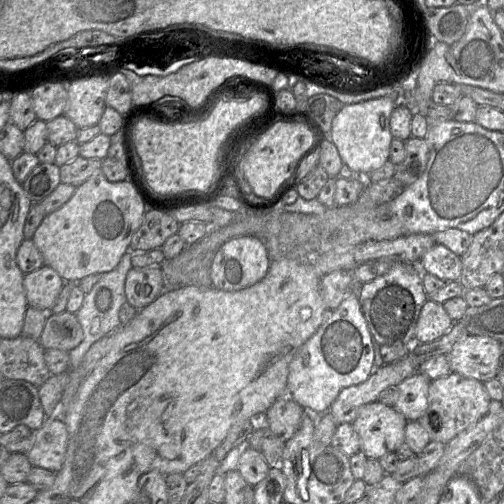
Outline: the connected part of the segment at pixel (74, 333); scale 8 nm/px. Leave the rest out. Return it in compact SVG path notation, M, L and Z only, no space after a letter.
M65 310L57 314L48 313L39 343L45 350L70 351L77 347L83 338L84 332L76 314Z

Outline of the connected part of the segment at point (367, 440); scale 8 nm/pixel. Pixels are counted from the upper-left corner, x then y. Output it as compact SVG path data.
M379 401L364 405L352 423L360 439L360 451L368 459L380 459L405 442L408 420L394 407Z

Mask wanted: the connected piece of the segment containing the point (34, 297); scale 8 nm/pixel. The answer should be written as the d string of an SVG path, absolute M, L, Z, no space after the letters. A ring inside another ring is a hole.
M48 265L25 274L23 286L28 305L50 312L64 282L62 277Z

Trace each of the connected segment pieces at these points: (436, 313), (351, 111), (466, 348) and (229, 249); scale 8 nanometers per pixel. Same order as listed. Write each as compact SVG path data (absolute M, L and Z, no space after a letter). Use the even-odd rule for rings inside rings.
M428 299L423 305L415 332L415 343L429 343L444 336L453 326L443 304Z
M391 96L345 104L332 121L329 139L336 146L342 162L350 169L367 175L388 159L393 139L389 127L391 112L400 101Z
M468 335L447 354L451 371L482 383L497 377L501 343L488 336Z
M236 237L227 241L213 259L212 286L224 291L250 287L266 276L269 267L268 251L257 237Z

